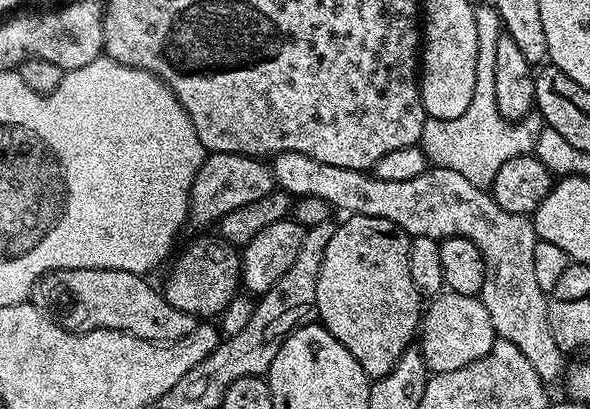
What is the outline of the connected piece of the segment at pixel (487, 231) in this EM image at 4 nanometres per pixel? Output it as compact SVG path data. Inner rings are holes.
M283 151L280 155L271 156L270 166L272 176L276 178L276 187L288 192L293 197L313 195L324 198L337 212L344 211L348 215L365 215L366 217L382 217L386 221L394 221L409 237L421 235L434 240L448 239L452 235L466 237L478 245L482 257L486 261L486 281L482 285L479 298L486 305L486 313L490 313L490 321L494 325L497 336L510 345L518 345L526 356L526 361L534 365L534 373L545 385L553 385L565 378L565 352L554 341L554 333L550 329L548 320L548 295L538 285L534 273L534 245L536 244L536 230L532 228L531 218L527 214L519 215L516 209L499 207L496 200L485 188L470 185L462 173L454 173L454 169L432 167L422 172L418 177L408 181L380 180L374 173L342 169L338 165L326 165L326 161L314 161L314 157L306 157L306 153Z

